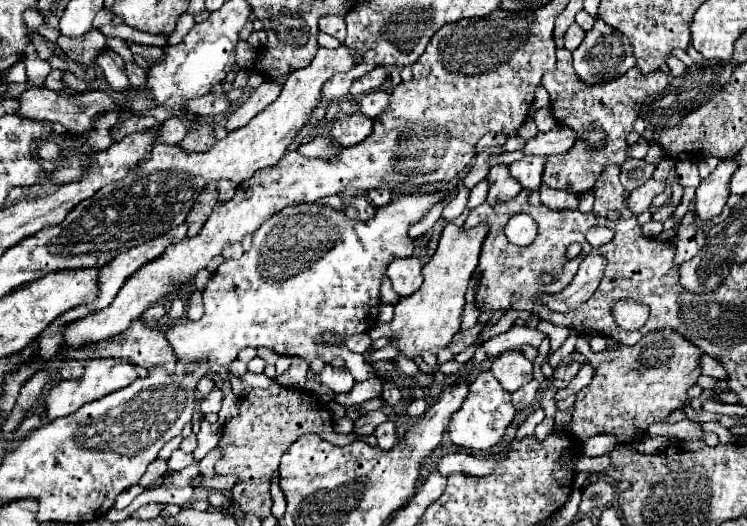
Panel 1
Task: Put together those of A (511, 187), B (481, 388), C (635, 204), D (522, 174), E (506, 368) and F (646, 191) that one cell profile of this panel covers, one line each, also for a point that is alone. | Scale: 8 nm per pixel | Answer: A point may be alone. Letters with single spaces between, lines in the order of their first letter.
A
B
C F
D
E

